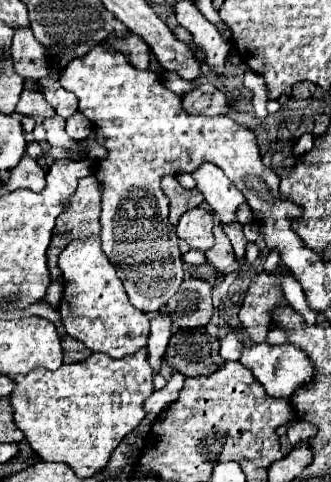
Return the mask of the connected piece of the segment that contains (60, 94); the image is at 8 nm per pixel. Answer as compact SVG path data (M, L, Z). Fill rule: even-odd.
M54 76L46 78L44 82L44 97L62 118L70 118L74 112L78 112L78 98L64 90Z

